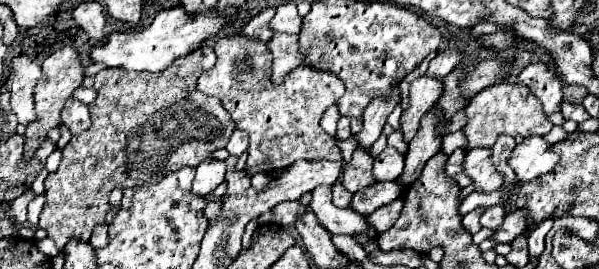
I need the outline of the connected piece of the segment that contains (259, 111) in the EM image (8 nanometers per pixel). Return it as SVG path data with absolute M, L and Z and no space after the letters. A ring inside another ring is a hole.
M241 34L217 40L215 54L217 64L199 76L197 90L207 96L217 96L223 108L233 116L237 130L245 130L249 134L251 144L245 168L249 176L287 168L301 158L343 162L343 154L337 148L337 138L329 136L319 126L325 108L335 104L345 92L343 82L335 74L309 72L309 68L301 66L291 70L281 84L267 86L273 64L269 48L265 42L249 40Z

